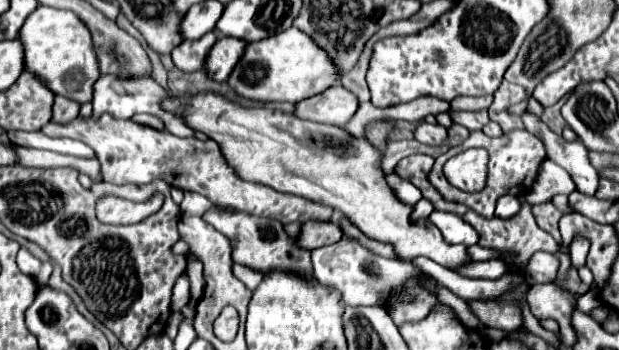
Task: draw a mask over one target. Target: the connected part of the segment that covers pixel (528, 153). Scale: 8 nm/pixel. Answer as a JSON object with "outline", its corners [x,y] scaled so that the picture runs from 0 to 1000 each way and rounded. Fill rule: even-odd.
{"outline":[[[834,369],[834,374],[814,380],[814,386],[805,391],[805,397],[788,391],[788,386],[782,386],[779,374],[763,374],[759,391],[756,391],[746,414],[730,420],[724,437],[717,437],[717,443],[711,443],[711,449],[704,454],[704,466],[701,466],[701,477],[698,477],[695,500],[691,500],[691,517],[711,546],[711,557],[714,557],[721,574],[746,580],[746,586],[759,591],[763,603],[769,603],[769,609],[779,614],[779,620],[798,620],[798,591],[801,591],[805,563],[821,557],[821,551],[827,551],[827,557],[850,557],[850,546],[856,546],[856,534],[859,534],[859,523],[863,523],[863,511],[866,511],[866,494],[869,494],[872,471],[879,466],[879,454],[882,454],[882,431],[879,431],[876,403],[872,403],[869,391],[863,391],[863,386],[856,386],[856,380],[847,374],[847,369]],[[759,420],[782,420],[782,426],[788,431],[788,443],[792,443],[792,460],[788,460],[788,511],[785,511],[782,540],[772,546],[772,551],[753,551],[753,546],[743,546],[743,540],[737,540],[737,534],[730,534],[730,529],[724,523],[724,511],[717,506],[717,489],[714,489],[717,466],[721,466],[727,449],[733,449],[733,443],[740,443],[740,437],[759,426]]]}

